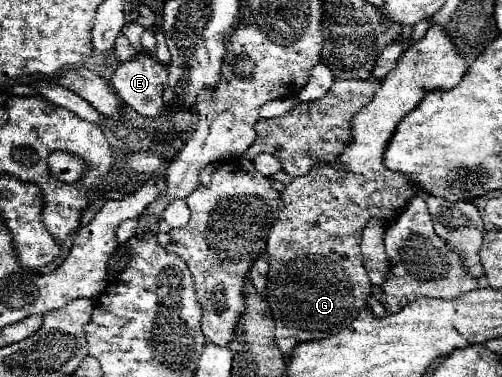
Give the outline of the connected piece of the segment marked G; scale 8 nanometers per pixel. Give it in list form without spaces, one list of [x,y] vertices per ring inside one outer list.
[[[429,29],[421,41],[413,43],[399,57],[395,69],[381,81],[381,87],[375,93],[373,101],[353,117],[351,141],[337,157],[337,161],[331,165],[315,165],[309,173],[295,177],[281,193],[285,207],[279,211],[279,219],[271,227],[267,239],[269,283],[265,289],[265,297],[275,319],[275,341],[285,359],[291,357],[295,345],[303,341],[323,339],[331,331],[347,327],[351,323],[351,317],[369,307],[373,285],[369,281],[369,275],[365,273],[359,251],[363,229],[369,219],[379,219],[383,227],[391,227],[417,193],[417,185],[407,173],[397,173],[385,167],[383,153],[387,149],[387,143],[393,139],[399,121],[407,113],[411,113],[429,91],[439,87],[455,87],[465,73],[467,63],[463,61],[463,57],[459,57],[459,53],[455,53],[455,47],[451,45],[451,39],[447,39],[445,31]]]

